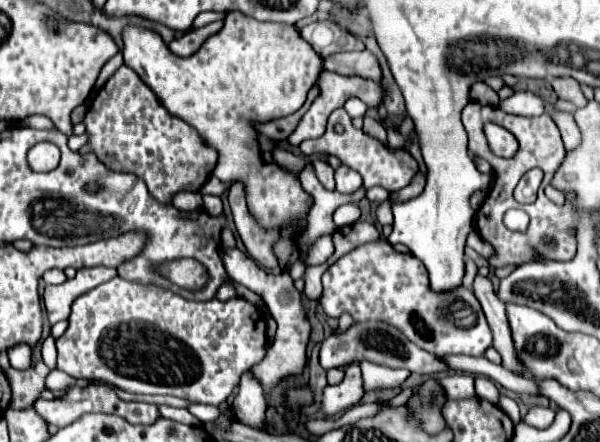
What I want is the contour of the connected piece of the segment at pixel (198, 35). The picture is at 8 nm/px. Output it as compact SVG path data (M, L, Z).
M223 21L209 23L209 25L201 27L201 29L189 29L189 31L185 31L183 35L179 35L177 39L173 39L173 41L169 43L169 49L171 49L175 55L179 55L179 57L189 57L189 55L193 55L193 53L207 41L207 37L219 33L221 27L223 27Z

